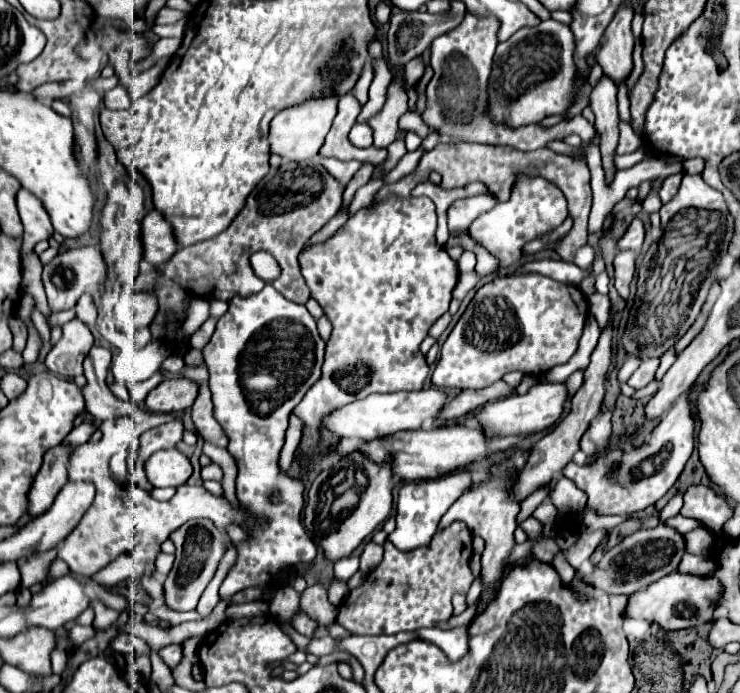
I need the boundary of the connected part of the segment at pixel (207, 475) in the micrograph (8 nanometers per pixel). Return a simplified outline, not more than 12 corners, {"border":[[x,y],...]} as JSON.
{"border":[[211,462],[201,470],[203,480],[221,480],[223,470]]}

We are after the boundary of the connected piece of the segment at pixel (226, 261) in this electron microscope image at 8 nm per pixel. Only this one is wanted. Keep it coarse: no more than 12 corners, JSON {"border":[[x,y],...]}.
{"border":[[283,162],[213,240],[165,274],[197,298],[261,292],[249,258],[281,266],[275,290],[305,304],[301,248],[337,214],[321,162]]}

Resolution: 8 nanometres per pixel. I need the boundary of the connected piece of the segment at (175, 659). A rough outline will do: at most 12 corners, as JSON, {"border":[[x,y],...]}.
{"border":[[180,644],[162,648],[159,655],[169,668],[177,666],[183,658]]}

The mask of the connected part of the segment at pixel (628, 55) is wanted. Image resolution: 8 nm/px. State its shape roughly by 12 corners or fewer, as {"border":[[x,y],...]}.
{"border":[[621,8],[605,30],[597,64],[617,86],[633,70],[633,12]]}

